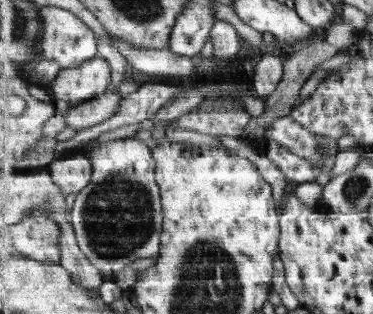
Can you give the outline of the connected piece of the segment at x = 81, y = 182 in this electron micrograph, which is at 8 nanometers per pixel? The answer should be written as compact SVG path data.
M65 155L54 158L47 170L63 189L63 195L81 192L92 179L93 163L89 156Z

